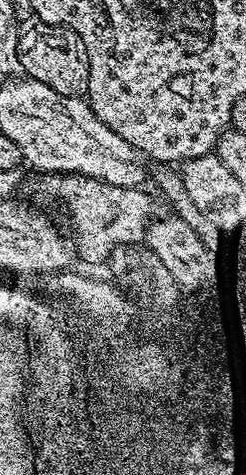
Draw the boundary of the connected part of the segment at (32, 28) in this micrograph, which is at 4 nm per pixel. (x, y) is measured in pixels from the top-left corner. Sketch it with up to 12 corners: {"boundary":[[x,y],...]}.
{"boundary":[[36,16],[19,26],[19,65],[57,95],[83,97],[79,36]]}

